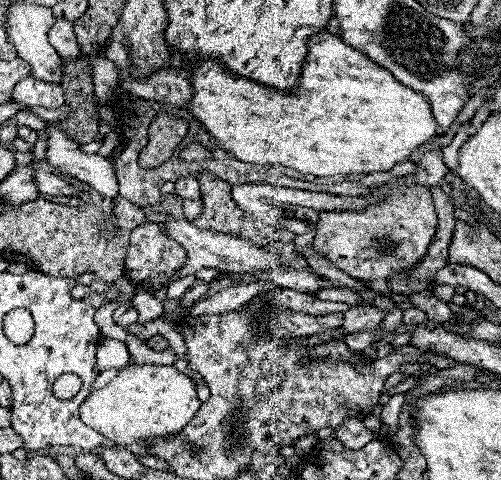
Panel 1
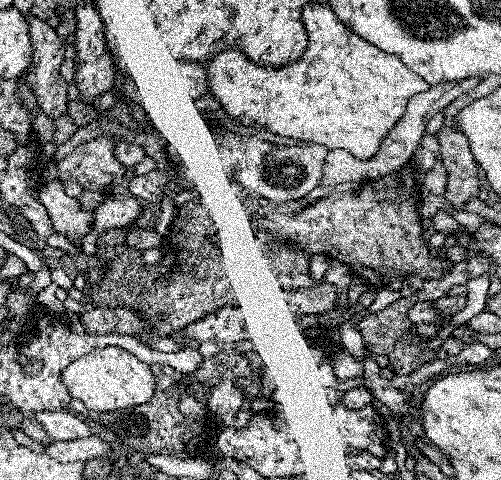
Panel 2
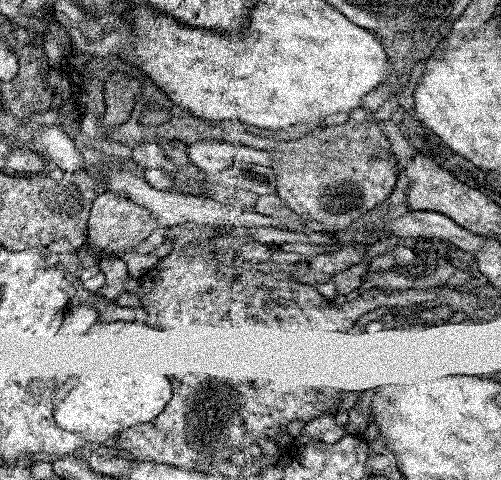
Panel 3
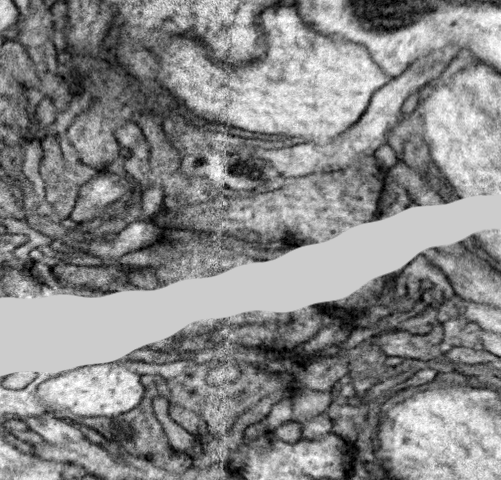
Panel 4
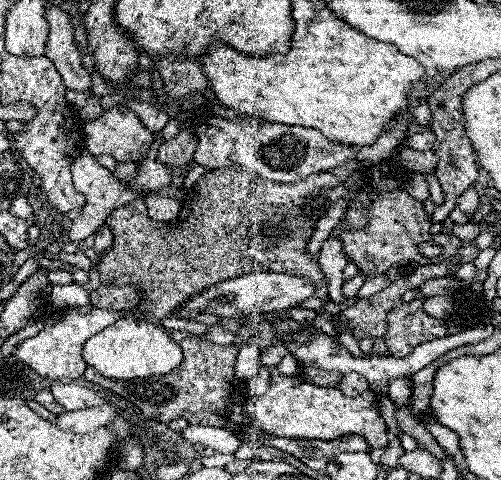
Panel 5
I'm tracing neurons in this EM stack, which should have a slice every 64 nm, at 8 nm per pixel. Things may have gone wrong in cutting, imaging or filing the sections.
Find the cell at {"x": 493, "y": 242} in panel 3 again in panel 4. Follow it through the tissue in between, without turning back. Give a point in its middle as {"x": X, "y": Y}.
{"x": 498, "y": 345}

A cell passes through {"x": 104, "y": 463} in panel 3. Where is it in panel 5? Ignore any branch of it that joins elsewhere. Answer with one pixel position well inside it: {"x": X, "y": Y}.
{"x": 72, "y": 397}

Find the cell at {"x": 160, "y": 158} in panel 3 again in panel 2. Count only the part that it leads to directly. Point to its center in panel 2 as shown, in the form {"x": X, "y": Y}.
{"x": 131, "y": 155}

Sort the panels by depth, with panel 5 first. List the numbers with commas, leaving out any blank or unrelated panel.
5, 2, 4, 1, 3

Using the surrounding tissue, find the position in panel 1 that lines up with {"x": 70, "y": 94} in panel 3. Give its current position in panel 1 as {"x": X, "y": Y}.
{"x": 113, "y": 127}

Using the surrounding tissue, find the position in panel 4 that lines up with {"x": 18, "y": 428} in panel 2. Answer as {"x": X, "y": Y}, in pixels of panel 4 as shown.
{"x": 1, "y": 428}

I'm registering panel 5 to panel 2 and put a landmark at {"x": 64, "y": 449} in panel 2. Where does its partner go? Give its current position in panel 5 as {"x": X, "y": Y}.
{"x": 82, "y": 420}

